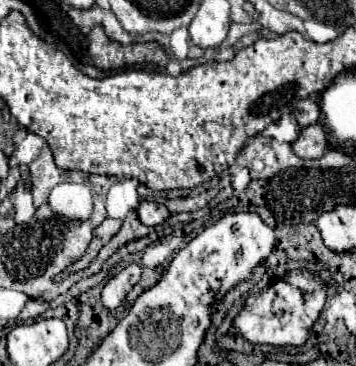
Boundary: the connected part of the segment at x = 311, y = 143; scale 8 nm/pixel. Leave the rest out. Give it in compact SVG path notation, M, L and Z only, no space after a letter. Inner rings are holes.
M313 124L301 130L299 138L293 142L293 152L299 158L321 158L327 150L327 132L321 124Z

